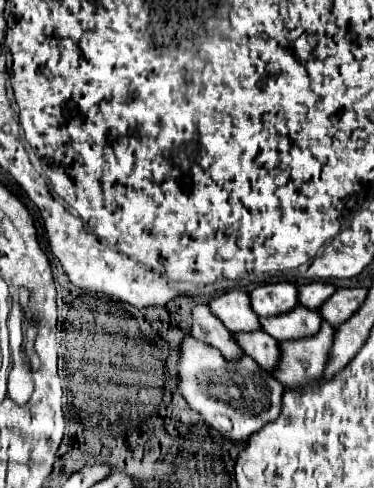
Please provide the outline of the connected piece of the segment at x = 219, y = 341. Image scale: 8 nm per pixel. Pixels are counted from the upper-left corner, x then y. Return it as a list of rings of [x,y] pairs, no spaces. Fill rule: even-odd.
[[[206,304],[196,306],[192,310],[192,316],[194,316],[194,322],[192,322],[192,336],[194,338],[220,350],[224,358],[238,360],[240,356],[244,356],[242,348],[238,346],[238,342],[234,338],[234,332],[230,332],[224,326],[224,322],[210,312],[210,308]]]

